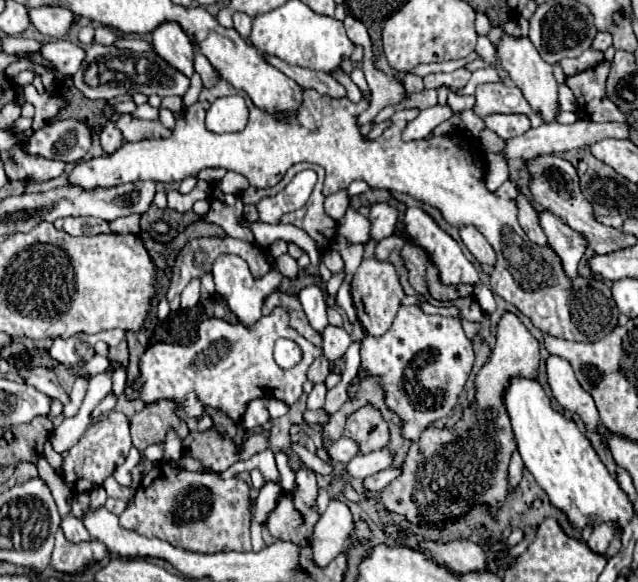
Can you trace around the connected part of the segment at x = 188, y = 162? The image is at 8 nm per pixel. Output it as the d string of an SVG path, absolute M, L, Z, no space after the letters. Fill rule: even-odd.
M221 79L215 87L203 89L197 103L193 103L189 109L185 109L185 117L181 117L177 121L175 131L169 139L145 139L145 141L139 141L139 143L123 143L113 155L103 155L103 157L91 159L91 161L77 163L75 169L69 175L69 181L83 187L83 189L113 187L113 185L143 181L143 179L161 181L161 183L175 183L175 181L183 181L185 177L197 175L205 167L221 167L221 169L227 169L227 171L241 173L243 177L249 179L251 187L267 189L267 187L277 185L291 165L301 163L301 161L317 163L327 173L327 185L323 187L325 195L331 195L331 193L335 193L343 187L349 187L349 183L355 181L355 179L363 179L363 181L369 183L369 187L383 187L383 189L389 189L389 191L407 193L409 197L439 209L443 219L457 229L465 227L465 225L473 225L489 241L489 245L497 253L497 265L491 273L491 291L495 295L503 297L519 313L529 317L531 323L541 333L553 335L557 339L569 339L569 341L583 341L583 339L595 341L595 339L601 339L601 337L605 337L607 333L613 331L613 327L617 325L619 311L615 307L615 301L611 299L609 285L603 283L603 279L595 279L595 277L567 279L559 255L549 247L535 247L527 239L525 231L521 229L521 225L517 221L517 191L515 191L513 183L507 181L495 193L489 193L487 187L485 187L483 157L481 157L481 153L475 145L469 149L469 141L467 141L465 135L461 135L461 133L441 135L441 137L433 137L433 139L405 143L401 139L401 131L407 125L407 121L411 121L419 113L419 109L405 109L405 111L399 111L391 117L393 127L389 127L377 141L365 141L365 137L359 135L357 117L367 107L369 107L367 99L361 99L361 103L355 105L349 99L323 99L323 95L319 95L317 91L307 91L305 89L303 91L303 103L301 103L301 109L299 109L297 117L289 117L287 121L279 121L277 117L257 109L243 91L239 93L235 87L231 87L227 81ZM225 95L241 95L245 99L245 103L249 107L249 123L245 125L243 131L217 135L217 133L207 131L205 113L209 111L211 103L215 99L225 97Z

